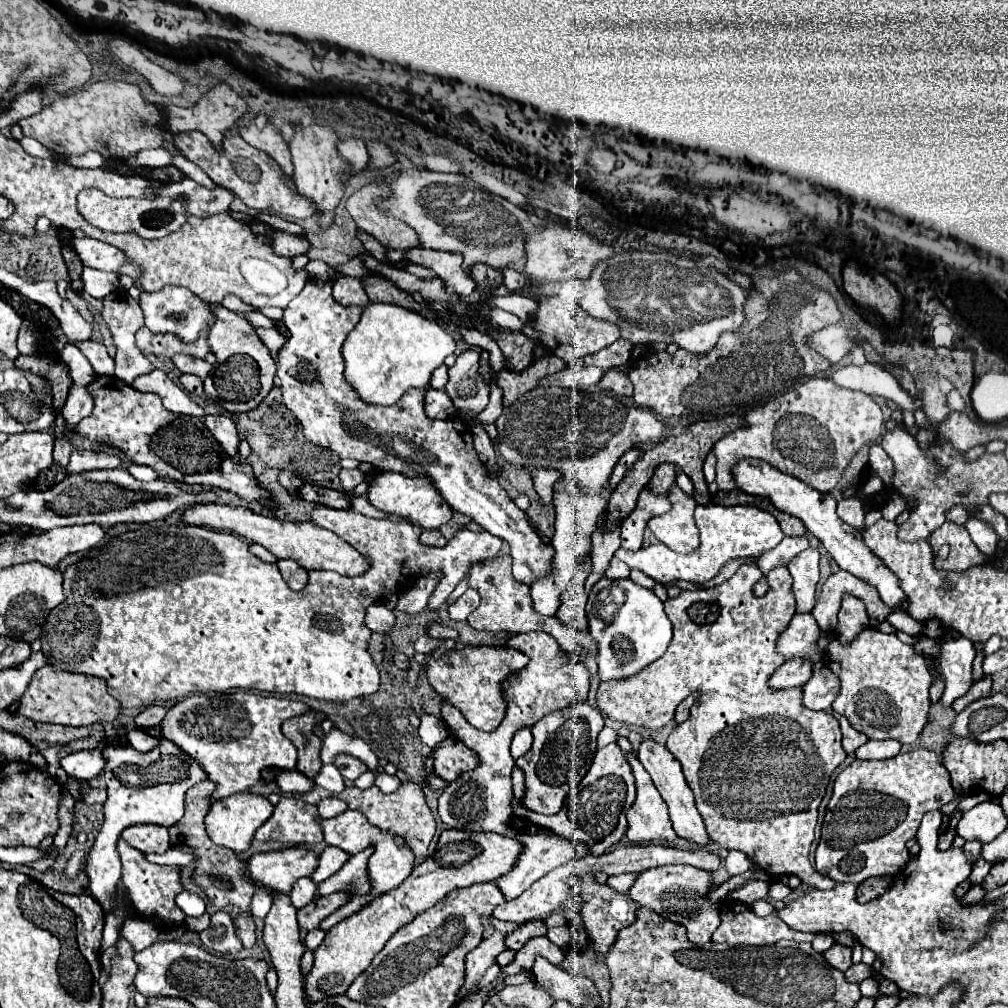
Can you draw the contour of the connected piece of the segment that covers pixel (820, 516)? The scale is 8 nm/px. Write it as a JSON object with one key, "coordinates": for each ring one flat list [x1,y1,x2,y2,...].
{"coordinates":[[747,459,747,461,737,461,737,465,733,467,733,479,737,489,745,491,747,495,755,495,755,497,765,497,771,501,771,505,787,515,793,515,797,519,803,521,803,525,807,527,807,531,811,531,813,535,817,535,817,539,825,545,825,549,829,551,829,555,837,561,837,565,849,573,853,573,855,577,867,581,869,585,873,585,881,599,889,605,889,607,901,607,905,605,905,595,897,583,897,577,885,567,881,565,881,561,877,557,873,557,873,553,867,549,867,545,861,539,861,533,849,525,845,525,837,513,835,513,835,499,829,493,819,493,813,487,809,487,807,483,781,473,779,469,775,469,773,465,769,465,767,461,759,461,759,459]]}

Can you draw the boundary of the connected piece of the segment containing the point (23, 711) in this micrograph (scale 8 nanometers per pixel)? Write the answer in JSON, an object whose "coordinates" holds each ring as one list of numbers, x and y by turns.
{"coordinates":[[45,665,33,675,29,687,25,689,19,701,17,713,29,717,35,723,81,727,97,723,113,723,121,713,121,705,107,693,107,685,99,677,85,673,65,673,53,669,53,665]]}

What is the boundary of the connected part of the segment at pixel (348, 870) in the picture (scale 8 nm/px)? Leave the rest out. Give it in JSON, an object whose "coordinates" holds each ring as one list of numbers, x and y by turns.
{"coordinates":[[365,849,357,855,351,855,351,859,329,879,319,883,319,895,331,895,337,891,349,893,349,897,361,897,371,893,369,873,367,873,367,859,371,851]]}

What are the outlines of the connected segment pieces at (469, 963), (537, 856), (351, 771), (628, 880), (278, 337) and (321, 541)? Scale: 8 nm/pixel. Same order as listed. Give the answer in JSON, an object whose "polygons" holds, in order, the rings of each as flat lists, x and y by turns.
{"polygons":[[[495,931,491,937,483,939,481,945,477,945,477,949,473,949,467,957,465,957,465,967,467,967,467,977,465,977,465,985,459,991,459,997,463,999,467,993,477,991,475,983,477,979,481,979,481,975,495,963,495,957,507,949,505,945,505,933]],[[537,833,537,835,521,835,521,845,523,845,523,851,521,851,521,857,517,859,517,865,513,865,513,869,509,873,505,873,505,877,497,877,497,881,493,881,501,893,505,895,507,901,519,897,525,889,531,887,531,883,535,883,537,879,541,879,545,873,549,873,551,869,571,861,571,859,581,859,585,855,589,855,589,849,585,845,577,845,565,837,559,837,555,833,547,835,547,833]],[[341,753,341,755,337,755,335,759,333,759,333,765,341,771,341,775,345,777,345,779,351,779,351,781,355,781,359,775,363,775,367,769,365,769,365,765,359,761,359,759,355,759,355,757,351,757,351,755,345,755,345,753]],[[623,873,623,875,617,875,617,877,609,877,607,883,619,893,629,893,635,879,637,879,637,873]],[[257,327,257,335,259,335,259,339,267,345,267,349,273,353,273,357,277,357,277,351,279,351,279,347,285,343,285,337,283,337,275,327,269,327,269,329]],[[217,503,193,505,191,509,187,509,183,521,187,525,211,525,215,529,231,531,239,537,251,539,253,543,267,547,275,557,293,559,307,571,329,569,329,571,335,571,345,577,355,577,355,575,365,573,371,565,371,561,365,555,361,555,357,549,353,549,347,541,343,541,333,531,327,531,313,523,291,523,291,521,281,521,277,517,259,515,245,507,229,507,229,505,217,505]]]}

